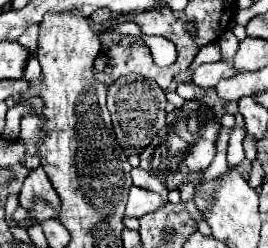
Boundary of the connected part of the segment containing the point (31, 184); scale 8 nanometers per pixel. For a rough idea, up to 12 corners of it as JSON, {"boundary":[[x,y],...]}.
{"boundary":[[41,166],[25,178],[19,204],[31,208],[35,196],[59,210],[57,192]]}

